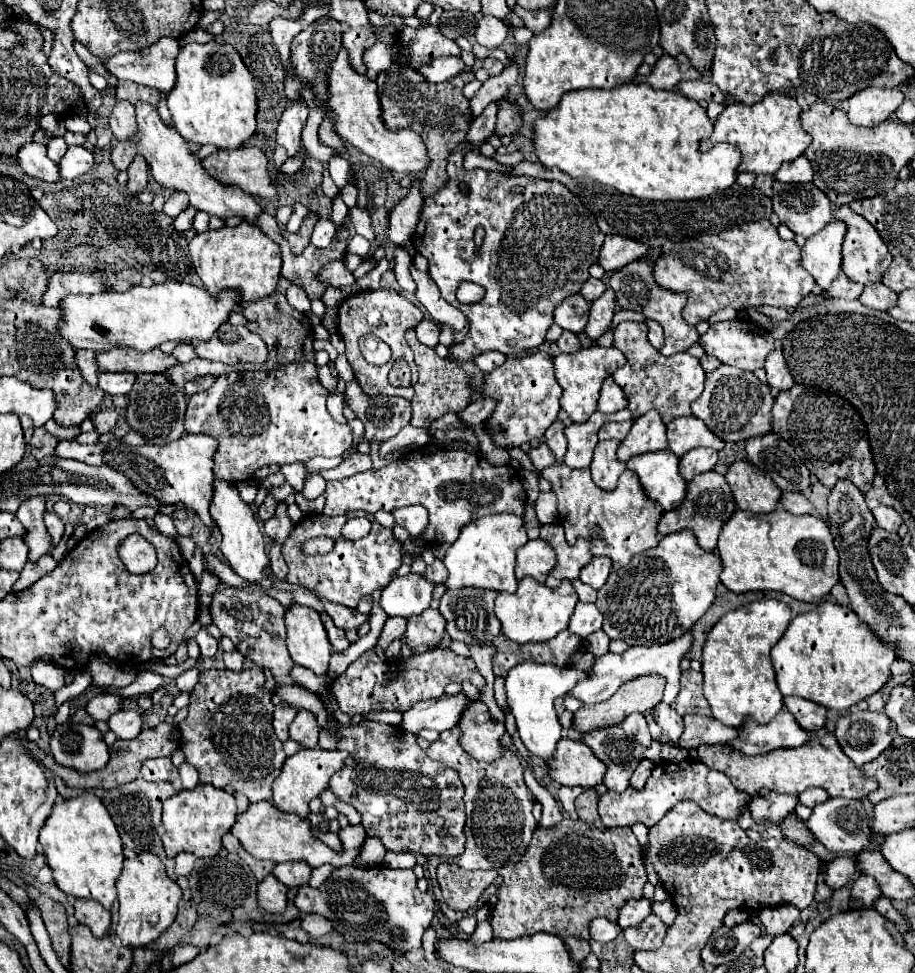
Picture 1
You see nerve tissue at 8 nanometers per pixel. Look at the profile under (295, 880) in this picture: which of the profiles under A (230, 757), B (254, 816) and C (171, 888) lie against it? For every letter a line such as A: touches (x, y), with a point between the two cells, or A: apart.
A: apart
B: touches (294, 861)
C: apart

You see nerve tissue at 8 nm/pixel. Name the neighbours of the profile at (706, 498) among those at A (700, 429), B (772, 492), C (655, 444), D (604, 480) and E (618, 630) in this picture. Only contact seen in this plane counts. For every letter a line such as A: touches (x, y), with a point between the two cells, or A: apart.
A: apart
B: touches (731, 491)
C: apart
D: apart
E: touches (694, 536)

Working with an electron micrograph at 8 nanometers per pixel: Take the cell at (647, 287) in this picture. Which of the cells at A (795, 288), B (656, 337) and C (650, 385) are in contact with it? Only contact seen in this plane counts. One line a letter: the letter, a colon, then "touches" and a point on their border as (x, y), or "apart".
A: touches (674, 292)
B: touches (662, 330)
C: touches (670, 356)

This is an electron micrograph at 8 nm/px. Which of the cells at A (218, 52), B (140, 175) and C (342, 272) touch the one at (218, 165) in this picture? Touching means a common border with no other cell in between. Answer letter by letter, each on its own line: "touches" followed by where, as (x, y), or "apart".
A: touches (232, 148)
B: apart
C: apart

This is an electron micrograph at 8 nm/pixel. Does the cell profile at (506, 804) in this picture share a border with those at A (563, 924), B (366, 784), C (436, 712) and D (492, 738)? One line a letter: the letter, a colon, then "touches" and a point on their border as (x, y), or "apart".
A: touches (474, 869)
B: touches (463, 803)
C: touches (448, 729)
D: touches (472, 755)

